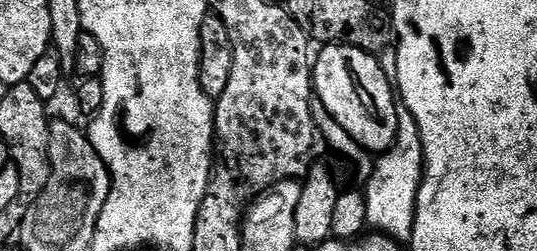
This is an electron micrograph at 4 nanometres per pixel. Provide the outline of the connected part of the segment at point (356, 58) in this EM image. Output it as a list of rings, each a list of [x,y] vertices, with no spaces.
[[[327,45],[315,50],[319,51],[310,52],[307,61],[310,102],[322,108],[334,126],[346,132],[361,151],[376,151],[385,141],[389,126],[389,87],[384,72],[382,75],[375,64],[376,56],[346,45]]]

